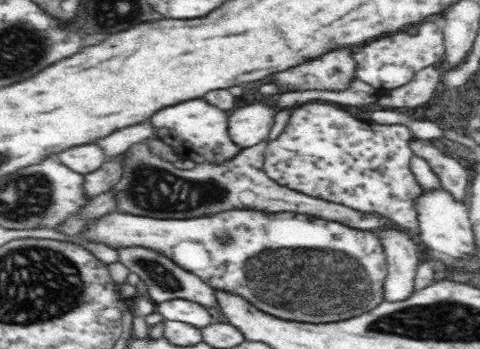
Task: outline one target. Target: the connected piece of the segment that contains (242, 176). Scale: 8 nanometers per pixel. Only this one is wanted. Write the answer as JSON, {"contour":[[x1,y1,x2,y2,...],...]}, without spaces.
{"contour":[[144,141,126,147,116,158,120,162,122,175,106,192,114,193,114,209,125,214,142,217,170,217,188,219,204,217,206,213,220,213,234,207,249,207,278,213,293,211,316,215,328,221,337,221,352,229,374,232,392,228,396,224,379,213,360,213,344,205,336,205,324,199,316,199,276,183,263,168,264,149,269,142,260,141,252,147,246,147,231,160,221,164,204,162,196,164,193,169,178,169,172,162,154,155]]}

